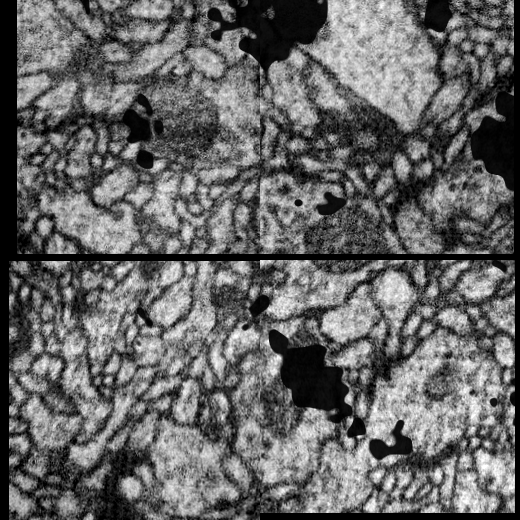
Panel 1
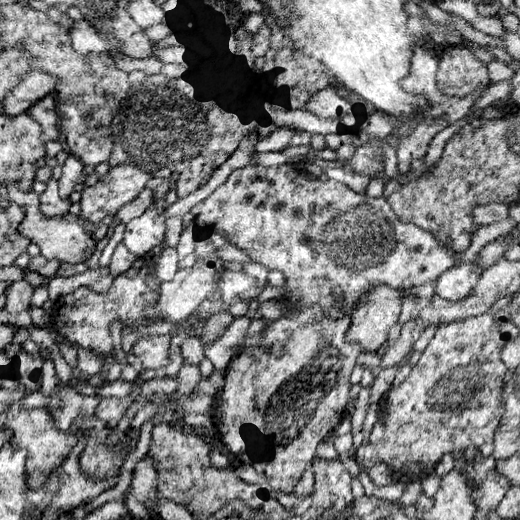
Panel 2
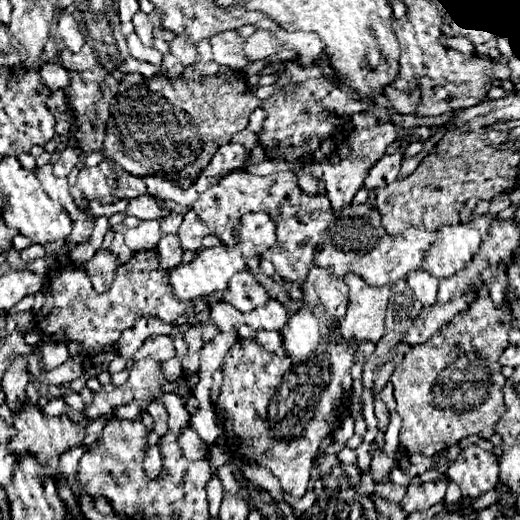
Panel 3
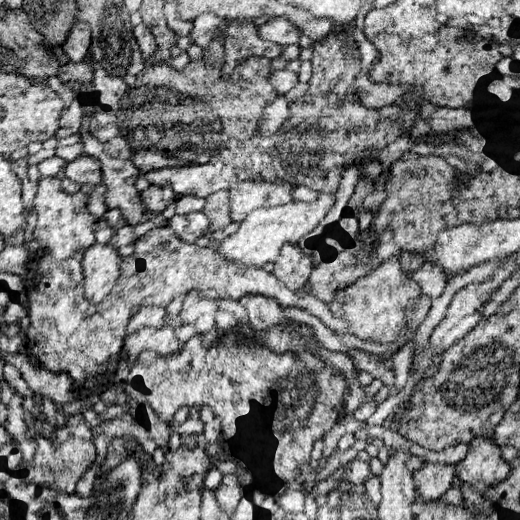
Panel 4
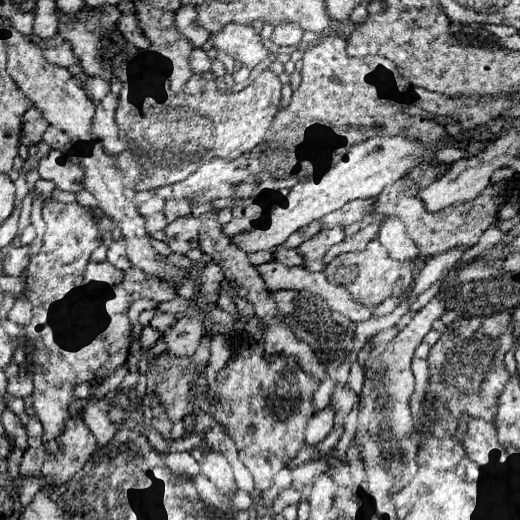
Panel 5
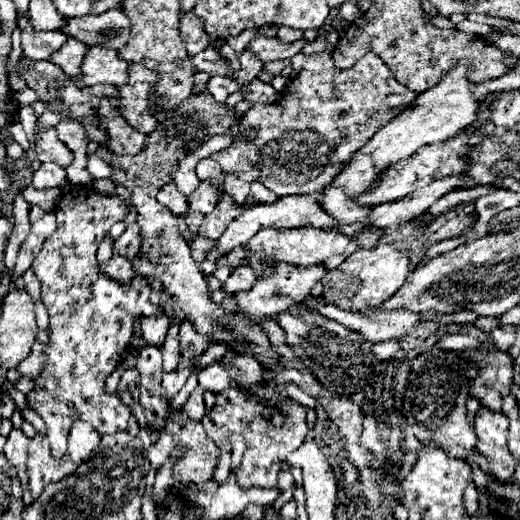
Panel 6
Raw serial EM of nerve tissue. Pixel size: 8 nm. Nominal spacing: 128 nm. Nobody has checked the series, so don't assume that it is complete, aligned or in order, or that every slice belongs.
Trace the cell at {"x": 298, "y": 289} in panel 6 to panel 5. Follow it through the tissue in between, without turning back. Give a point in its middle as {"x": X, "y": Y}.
{"x": 315, "y": 249}

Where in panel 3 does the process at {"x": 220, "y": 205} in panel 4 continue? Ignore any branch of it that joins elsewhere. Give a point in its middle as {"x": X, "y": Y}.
{"x": 193, "y": 229}

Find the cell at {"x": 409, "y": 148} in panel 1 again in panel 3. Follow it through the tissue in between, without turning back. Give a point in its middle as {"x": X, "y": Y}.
{"x": 387, "y": 171}

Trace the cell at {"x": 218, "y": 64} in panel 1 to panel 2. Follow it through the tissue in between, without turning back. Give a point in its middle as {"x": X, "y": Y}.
{"x": 170, "y": 55}

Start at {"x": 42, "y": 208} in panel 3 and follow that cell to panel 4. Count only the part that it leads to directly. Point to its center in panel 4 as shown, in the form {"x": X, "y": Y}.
{"x": 0, "y": 202}

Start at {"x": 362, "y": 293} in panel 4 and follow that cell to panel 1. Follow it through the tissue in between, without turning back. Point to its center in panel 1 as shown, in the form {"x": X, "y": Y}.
{"x": 352, "y": 322}

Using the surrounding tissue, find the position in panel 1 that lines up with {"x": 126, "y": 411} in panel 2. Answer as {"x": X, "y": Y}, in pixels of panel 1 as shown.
{"x": 135, "y": 408}

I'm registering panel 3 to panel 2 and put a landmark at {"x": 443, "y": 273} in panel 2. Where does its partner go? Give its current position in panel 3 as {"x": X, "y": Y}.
{"x": 425, "y": 275}

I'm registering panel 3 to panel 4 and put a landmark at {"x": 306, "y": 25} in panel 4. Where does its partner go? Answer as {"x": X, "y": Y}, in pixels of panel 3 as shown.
{"x": 295, "y": 31}

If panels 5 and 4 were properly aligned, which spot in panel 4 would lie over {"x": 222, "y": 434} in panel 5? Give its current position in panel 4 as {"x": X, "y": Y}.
{"x": 220, "y": 437}

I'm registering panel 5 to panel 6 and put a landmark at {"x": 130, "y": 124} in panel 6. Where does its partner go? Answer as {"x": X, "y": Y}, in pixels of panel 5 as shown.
{"x": 124, "y": 136}

